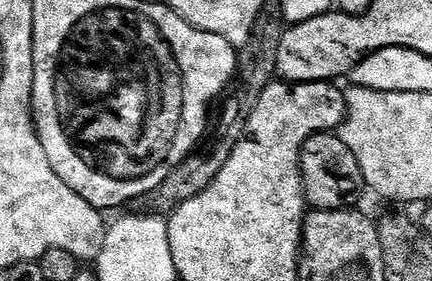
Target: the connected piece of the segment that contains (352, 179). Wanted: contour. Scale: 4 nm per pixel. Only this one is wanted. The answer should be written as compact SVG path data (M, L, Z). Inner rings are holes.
M314 133L301 150L301 183L305 186L305 201L318 211L344 211L356 208L361 191L366 190L359 161L347 149L337 133Z

